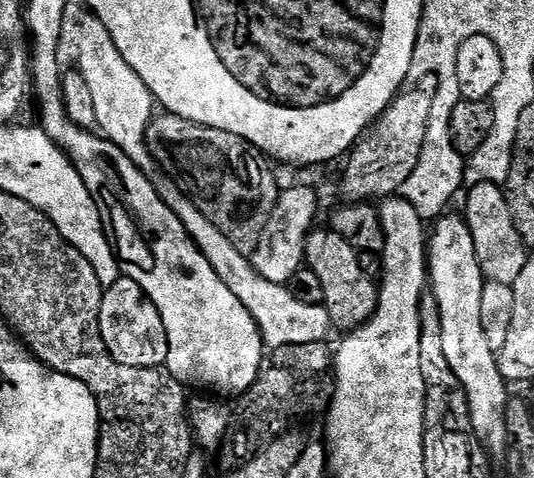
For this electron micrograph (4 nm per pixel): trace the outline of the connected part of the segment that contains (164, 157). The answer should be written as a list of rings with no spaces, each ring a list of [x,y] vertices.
[[[165,112],[159,113],[146,129],[146,148],[160,170],[171,174],[166,176],[183,178],[198,189],[198,210],[224,232],[232,248],[241,254],[253,255],[280,193],[280,185],[270,171],[271,163],[249,142],[232,132],[201,126]]]

